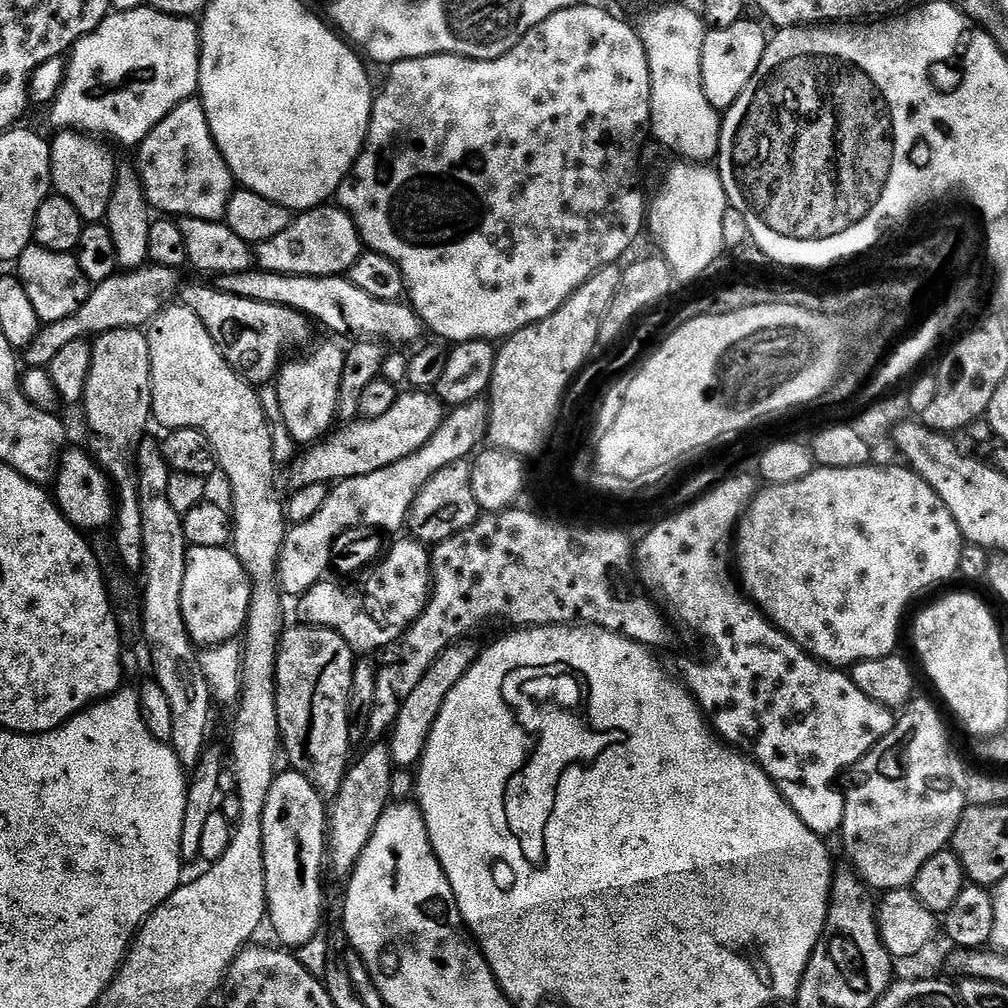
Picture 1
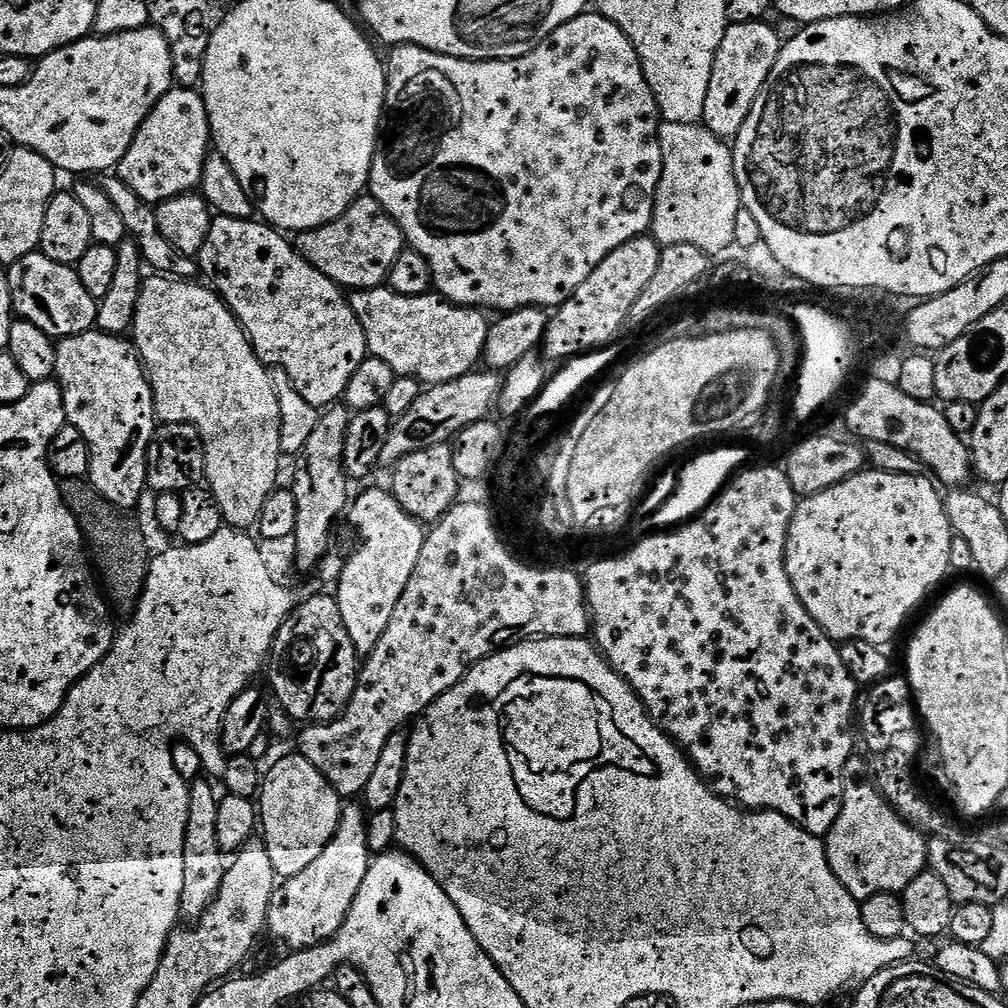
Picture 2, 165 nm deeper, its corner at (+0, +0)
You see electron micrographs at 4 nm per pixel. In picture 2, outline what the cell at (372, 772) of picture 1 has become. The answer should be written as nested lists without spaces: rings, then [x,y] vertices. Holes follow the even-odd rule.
[[[348,802],[343,805],[338,830],[334,838],[330,838],[326,850],[322,850],[322,854],[318,854],[318,858],[314,858],[314,862],[302,870],[302,874],[287,877],[282,884],[282,894],[270,898],[267,931],[272,931],[288,950],[317,948],[319,944],[333,939],[350,906],[354,906],[358,890],[362,890],[362,878],[366,878],[370,855],[365,809],[357,804]]]

